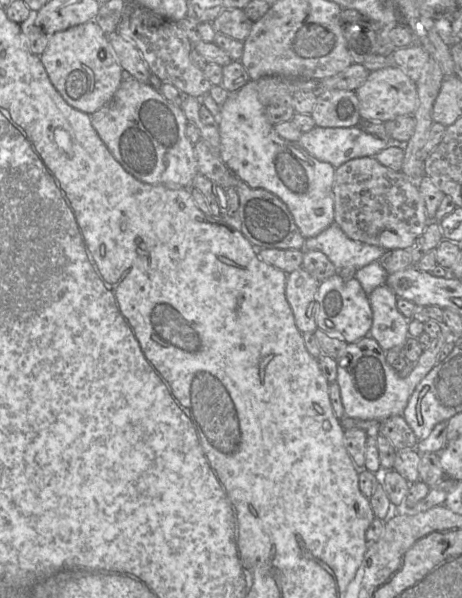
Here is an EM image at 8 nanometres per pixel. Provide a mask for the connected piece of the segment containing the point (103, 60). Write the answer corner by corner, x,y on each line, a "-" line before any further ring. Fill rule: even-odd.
94,20
51,35
40,59
67,104
88,115
108,104
123,81
123,68
108,36

